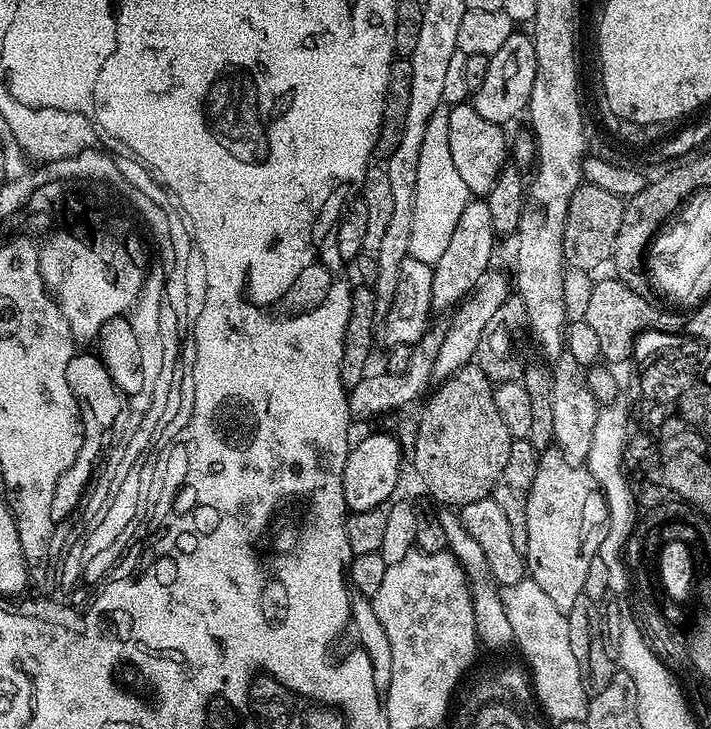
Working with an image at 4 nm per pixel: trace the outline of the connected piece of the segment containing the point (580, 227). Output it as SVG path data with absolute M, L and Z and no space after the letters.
M581 183L578 190L570 198L570 206L566 210L566 226L564 227L564 262L569 269L586 273L595 273L595 268L607 265L612 258L614 238L618 238L618 230L622 227L622 214L625 201L619 196L610 194L610 190L602 190L602 186Z

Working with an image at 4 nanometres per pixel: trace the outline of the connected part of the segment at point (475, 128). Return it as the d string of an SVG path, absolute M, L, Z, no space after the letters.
M468 102L451 105L448 108L448 121L450 155L454 157L454 166L462 182L466 182L466 190L473 197L487 197L510 156L510 140L507 135L504 137L505 129L494 122L486 122L486 118L482 118L482 114L478 114L478 110L474 110Z

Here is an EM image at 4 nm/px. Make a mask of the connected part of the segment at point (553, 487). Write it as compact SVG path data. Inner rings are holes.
M556 446L541 451L536 462L534 484L530 486L530 494L526 498L526 572L534 583L542 586L542 591L550 597L554 606L558 606L558 610L569 612L574 602L585 595L589 587L586 573L597 563L596 555L608 536L608 528L608 503L592 471L569 460Z

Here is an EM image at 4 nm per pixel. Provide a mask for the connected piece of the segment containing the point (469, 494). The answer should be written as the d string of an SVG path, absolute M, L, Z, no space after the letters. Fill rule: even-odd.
M471 362L447 380L439 381L436 393L423 401L412 464L425 490L444 506L489 499L502 466L506 466L506 458L510 458L513 438L510 430L506 430L506 422L502 422L502 414L498 414L498 406L494 406L493 387L480 367Z

